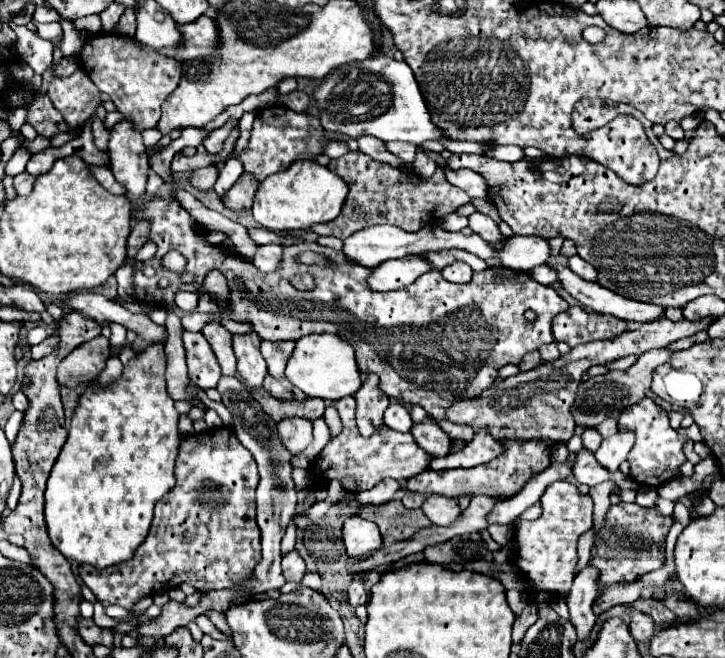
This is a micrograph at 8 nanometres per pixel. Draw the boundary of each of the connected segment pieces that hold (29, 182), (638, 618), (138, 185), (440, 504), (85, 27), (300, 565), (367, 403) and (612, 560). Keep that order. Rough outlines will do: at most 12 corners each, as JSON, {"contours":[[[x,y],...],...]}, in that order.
{"contours":[[[28,173],[14,177],[14,189],[18,195],[30,195],[34,177]],[[632,609],[630,633],[636,641],[654,635],[654,619]],[[130,117],[110,129],[108,153],[116,181],[138,205],[150,165]],[[426,497],[422,511],[434,525],[450,525],[460,515],[458,501]],[[89,15],[74,21],[76,30],[86,37],[99,32],[99,15]],[[296,551],[282,557],[286,581],[300,583],[306,565]],[[368,373],[356,399],[356,421],[362,437],[380,429],[390,405]],[[610,505],[590,553],[598,595],[664,565],[674,519]]]}

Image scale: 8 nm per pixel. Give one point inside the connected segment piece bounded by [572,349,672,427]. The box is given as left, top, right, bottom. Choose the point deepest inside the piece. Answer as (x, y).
(595, 398)

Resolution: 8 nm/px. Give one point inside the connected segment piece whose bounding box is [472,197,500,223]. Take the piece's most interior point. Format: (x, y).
(485, 206)

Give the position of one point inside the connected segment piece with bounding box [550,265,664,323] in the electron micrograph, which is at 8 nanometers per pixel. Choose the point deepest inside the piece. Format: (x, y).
(601, 300)

